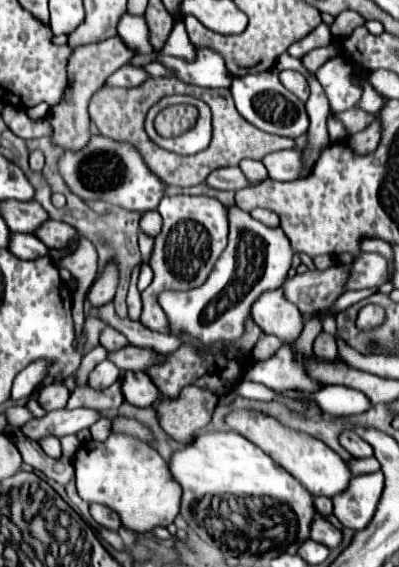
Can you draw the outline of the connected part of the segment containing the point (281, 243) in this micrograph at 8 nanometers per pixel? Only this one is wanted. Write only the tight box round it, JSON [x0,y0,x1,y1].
[158,205,292,343]

